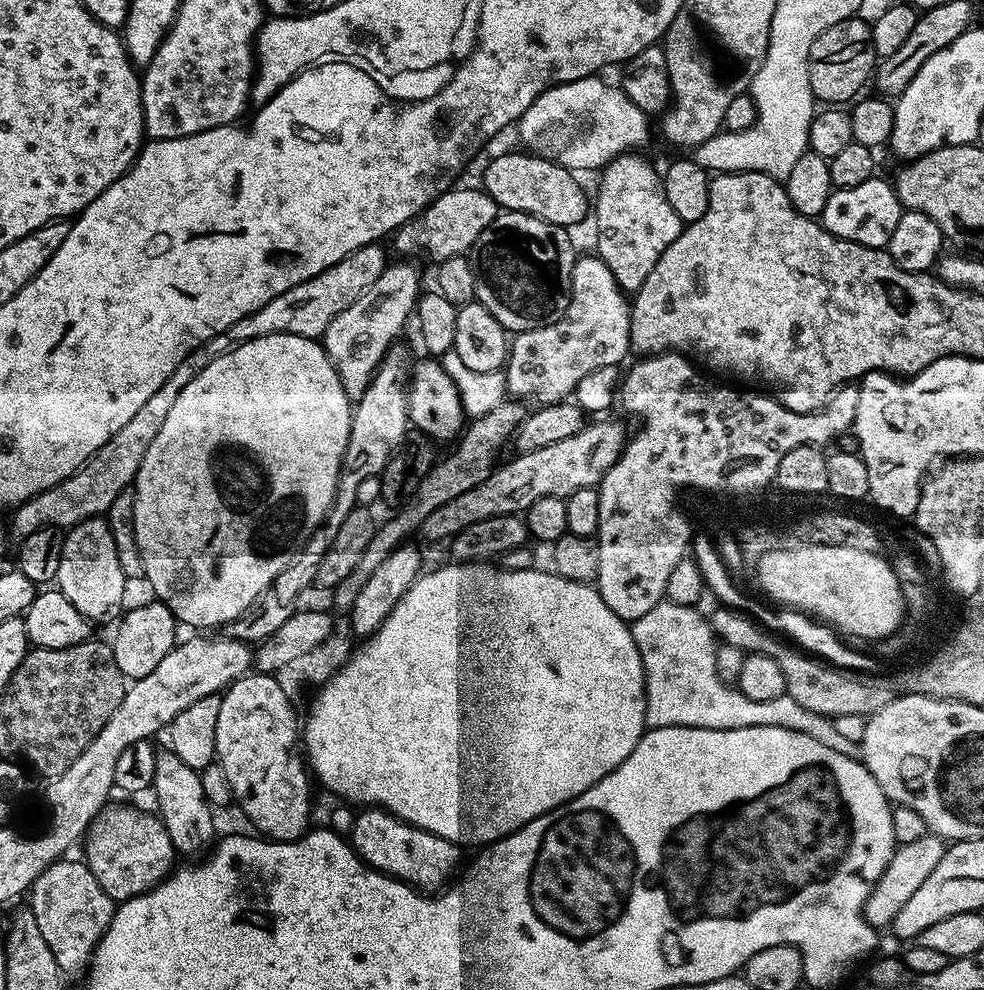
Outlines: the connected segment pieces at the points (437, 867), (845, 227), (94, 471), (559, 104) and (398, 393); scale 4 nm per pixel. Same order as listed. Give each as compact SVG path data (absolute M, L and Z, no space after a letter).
M368 806L357 811L350 843L369 868L396 880L403 880L405 884L411 884L412 887L421 890L443 889L461 867L461 845L446 838L438 838L421 828L415 828L412 824L399 820L386 808Z
M873 178L858 186L837 188L832 191L822 213L824 229L843 240L858 242L862 246L887 249L890 234L894 234L894 226L898 226L898 218L902 211L896 189L881 178Z
M377 242L354 250L349 256L342 258L342 262L334 262L334 266L322 270L322 274L278 294L278 298L270 298L266 306L234 322L226 335L215 336L197 346L186 358L182 358L182 362L178 362L178 370L174 370L174 374L170 374L170 378L166 378L166 382L162 382L162 386L158 386L158 390L150 394L149 400L138 409L134 418L130 418L130 422L126 422L126 426L122 426L122 430L118 430L118 434L114 434L110 442L106 442L106 446L98 449L72 476L50 486L50 490L42 490L38 495L31 496L13 511L16 513L12 516L12 524L10 523L11 539L19 542L39 528L67 530L83 520L103 517L110 502L114 502L118 494L129 491L130 485L135 481L142 466L142 458L146 458L150 442L154 442L158 430L162 430L162 425L174 406L174 398L178 398L178 394L182 394L182 390L186 390L186 386L190 386L190 382L194 382L197 374L210 366L214 358L228 351L229 338L232 342L243 342L266 334L323 337L326 326L330 326L333 318L342 314L342 310L346 310L346 306L350 306L350 302L357 300L363 292L370 290L372 283L378 279L378 274L382 274L388 267L390 257L384 253L384 246Z
M587 76L543 91L517 121L521 143L575 172L599 171L612 158L646 143L650 136L649 113L636 106L621 87L610 86L602 79Z
M397 342L389 348L387 354L382 358L382 362L372 375L370 386L366 386L366 394L362 394L355 401L352 410L352 425L350 426L350 438L346 442L346 450L342 458L340 467L340 477L338 486L334 494L334 502L330 510L324 516L318 527L312 531L312 536L304 541L301 549L296 554L296 559L289 564L274 582L270 582L268 589L256 599L238 618L234 618L226 626L227 635L233 640L243 640L249 646L259 645L260 641L270 638L274 630L280 629L298 611L296 604L300 600L300 595L309 587L313 587L318 562L330 550L334 538L338 534L338 526L342 526L342 521L348 517L350 510L358 506L356 495L360 492L360 484L364 484L368 479L379 477L380 471L386 466L386 462L392 457L393 452L399 448L405 436L410 431L410 421L408 419L408 381L412 375L412 365L414 356L411 356Z

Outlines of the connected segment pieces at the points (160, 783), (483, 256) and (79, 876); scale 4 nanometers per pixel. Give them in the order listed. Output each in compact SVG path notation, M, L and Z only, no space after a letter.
M170 750L161 751L156 757L151 791L156 792L156 804L160 807L158 815L163 820L177 853L184 855L185 852L188 855L185 857L188 858L192 858L195 852L203 853L211 849L218 836L216 820L212 817L212 808L208 805L208 796L204 793L200 776L197 769L186 766L186 762L182 762L182 758L178 758Z
M497 211L494 222L482 230L470 252L472 267L476 269L476 300L509 333L515 334L541 328L547 324L558 322L562 314L570 306L572 297L572 271L576 265L577 249L572 249L569 229L546 222L537 216L522 214L521 212Z
M58 859L46 867L30 889L30 907L38 922L38 930L42 930L42 938L46 938L46 946L50 946L64 974L83 973L89 967L92 954L110 926L114 911L114 902L106 890L102 890L87 863L68 859Z

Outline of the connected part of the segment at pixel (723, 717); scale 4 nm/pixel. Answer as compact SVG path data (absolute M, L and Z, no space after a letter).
M661 602L654 610L646 610L642 618L631 621L630 631L638 646L638 654L644 667L644 689L646 690L646 718L648 728L665 728L666 726L686 726L687 728L709 728L710 730L738 730L746 726L778 726L786 730L798 730L802 734L810 734L814 742L822 742L822 746L830 746L830 750L838 750L838 754L846 754L850 758L860 760L862 756L861 741L846 738L838 730L835 719L822 714L814 714L814 710L806 710L794 702L787 694L778 698L770 698L770 702L754 702L754 698L746 698L739 687L726 683L718 674L716 649L718 641L711 623L690 604L673 604Z

